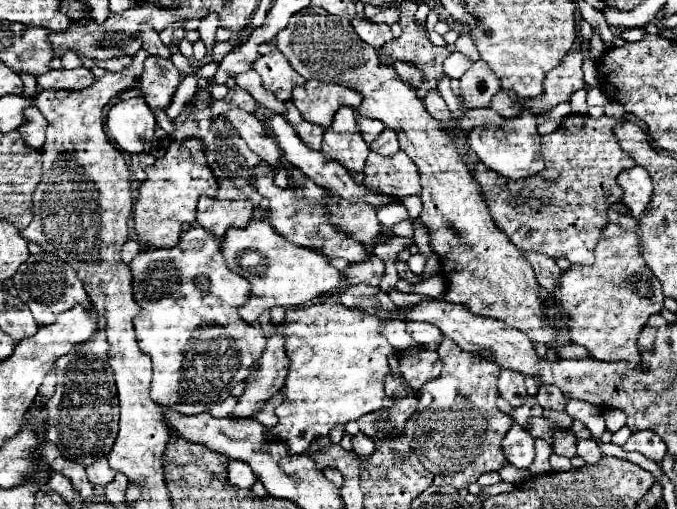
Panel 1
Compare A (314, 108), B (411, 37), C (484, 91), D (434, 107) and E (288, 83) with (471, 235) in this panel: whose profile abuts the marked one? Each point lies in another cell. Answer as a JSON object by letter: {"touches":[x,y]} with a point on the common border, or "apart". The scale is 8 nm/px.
{"A":{"touches":[339,84]},"B":{"touches":[381,61]},"C":"apart","D":{"touches":[431,114]},"E":{"touches":[288,61]}}

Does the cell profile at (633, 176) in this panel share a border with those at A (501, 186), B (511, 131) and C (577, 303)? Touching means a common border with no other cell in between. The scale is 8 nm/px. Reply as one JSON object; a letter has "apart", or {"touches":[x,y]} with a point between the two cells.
{"A":{"touches":[619,184]},"B":"apart","C":{"touches":[633,216]}}

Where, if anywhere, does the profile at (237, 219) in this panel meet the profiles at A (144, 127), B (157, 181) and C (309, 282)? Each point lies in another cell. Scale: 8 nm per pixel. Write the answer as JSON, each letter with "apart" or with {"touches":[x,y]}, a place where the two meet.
{"A":"apart","B":{"touches":[197,204]},"C":{"touches":[237,227]}}

